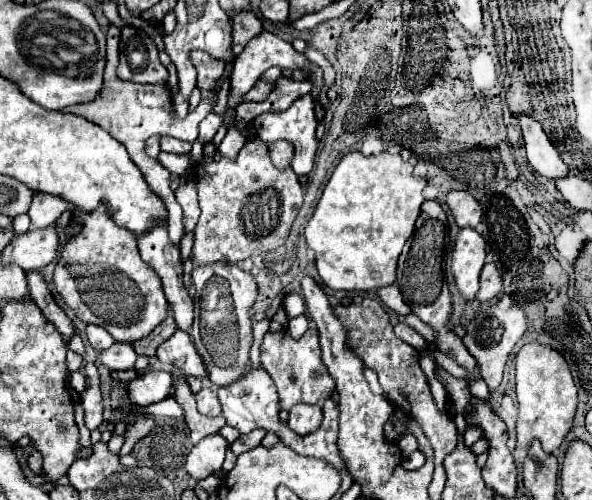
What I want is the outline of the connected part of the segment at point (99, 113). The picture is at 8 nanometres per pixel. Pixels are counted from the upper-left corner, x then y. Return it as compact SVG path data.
M109 27L107 33L107 67L105 67L105 89L101 89L101 97L97 97L97 101L93 103L85 103L85 105L73 105L69 109L65 109L65 113L73 113L73 115L81 115L85 119L89 119L91 123L97 123L99 127L103 127L111 137L115 137L119 143L123 143L129 151L131 161L143 171L147 183L151 185L151 189L165 201L165 207L169 211L169 237L173 241L175 247L181 245L185 227L183 227L183 209L177 203L171 187L169 187L169 171L157 161L151 159L145 153L145 141L151 135L171 135L177 139L185 139L185 141L195 141L197 139L197 125L201 123L201 119L205 119L211 113L211 105L209 101L201 101L199 107L195 111L189 111L189 115L185 117L185 121L179 119L171 119L171 95L167 91L165 85L139 84L129 83L117 77L117 67L119 67L119 29L117 27Z

